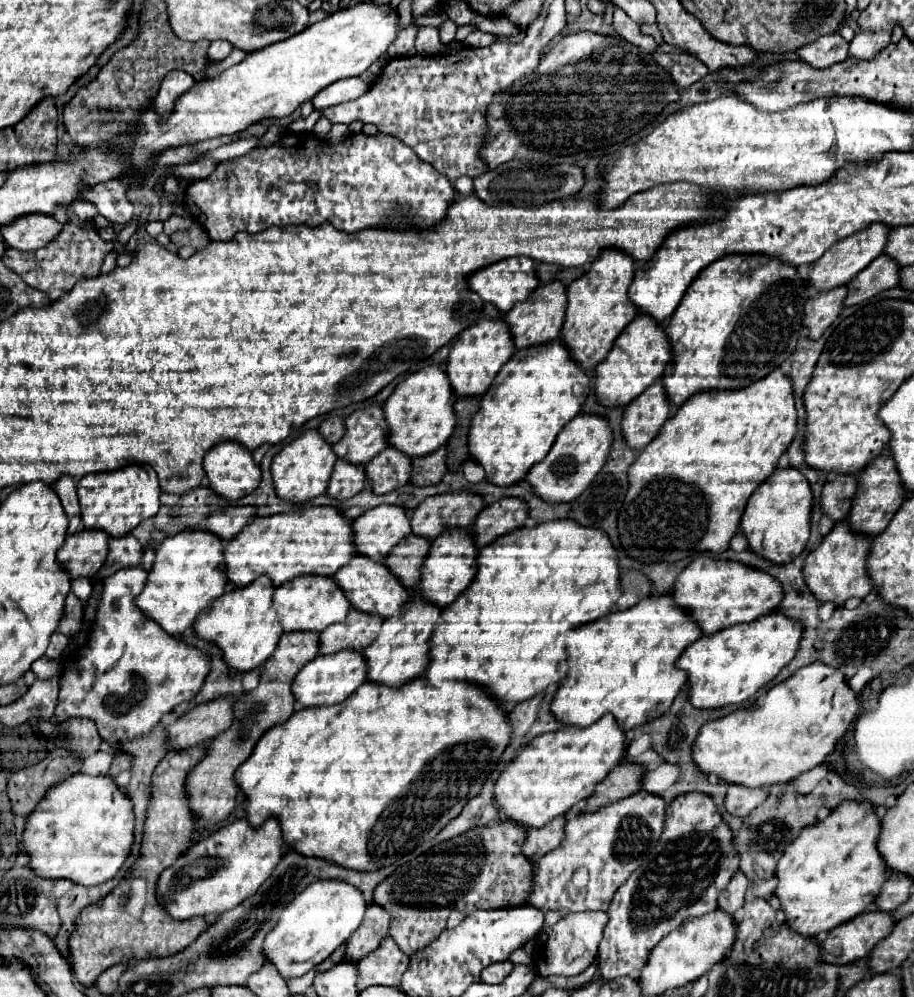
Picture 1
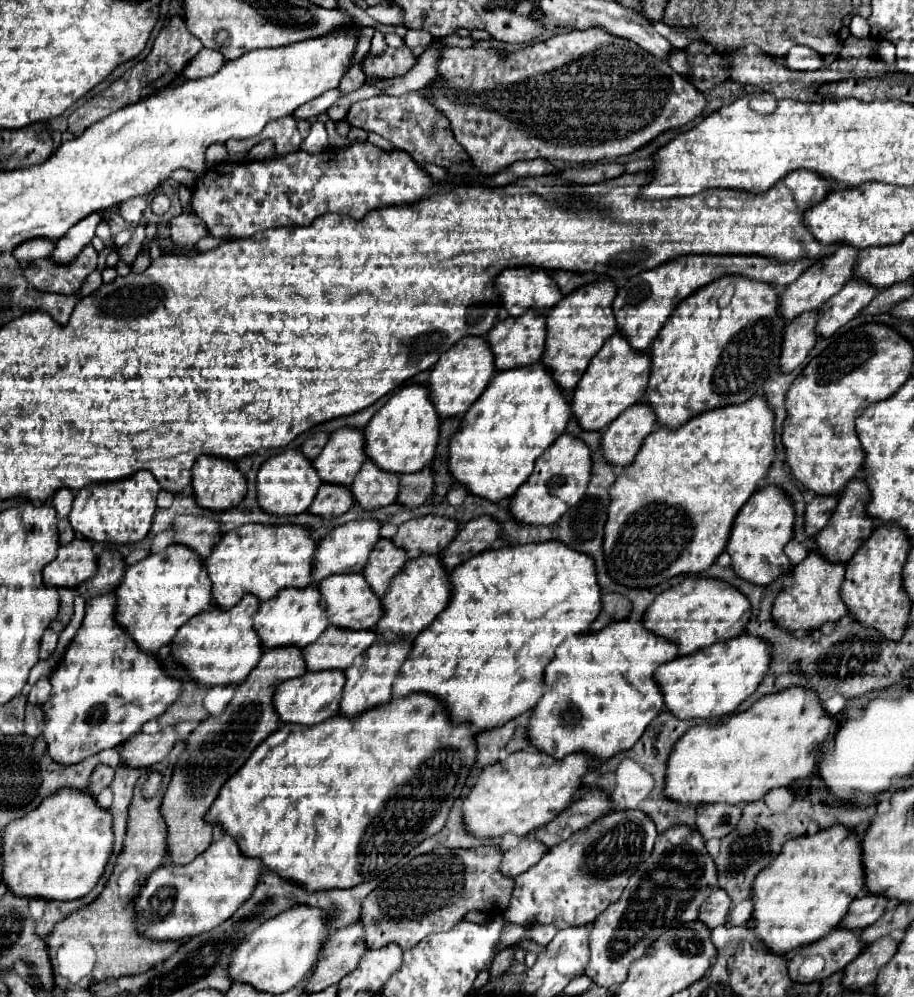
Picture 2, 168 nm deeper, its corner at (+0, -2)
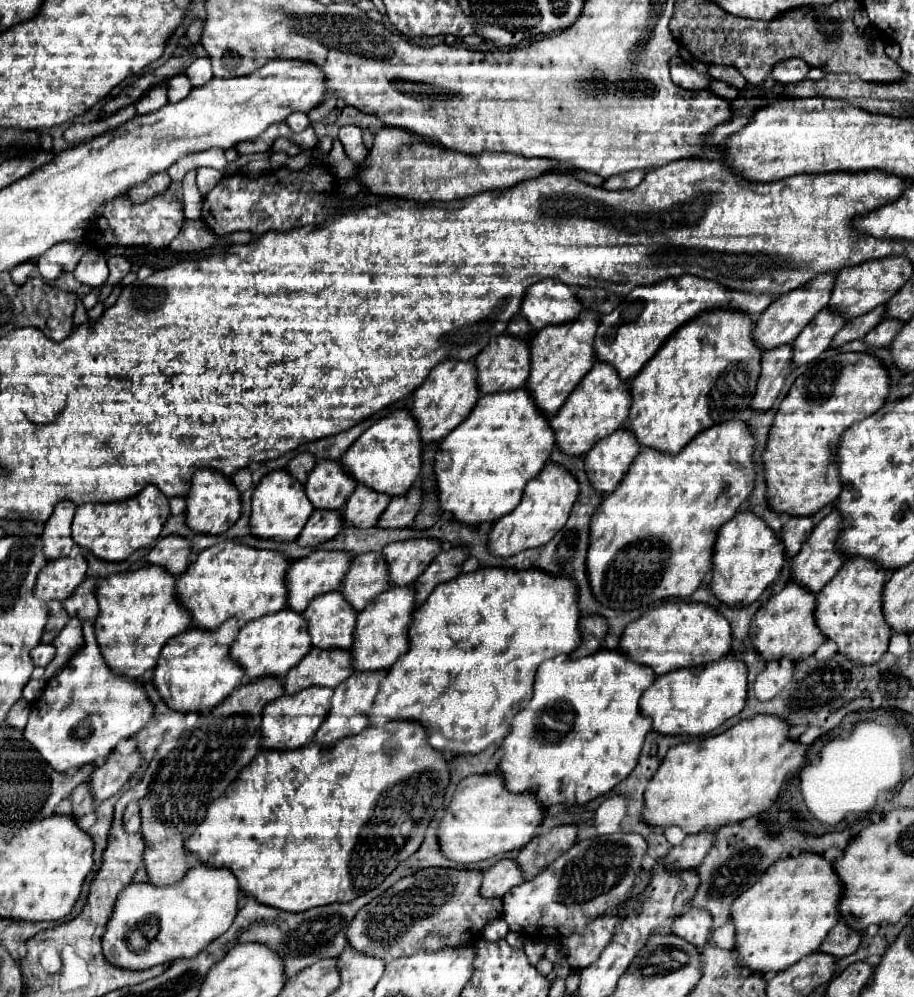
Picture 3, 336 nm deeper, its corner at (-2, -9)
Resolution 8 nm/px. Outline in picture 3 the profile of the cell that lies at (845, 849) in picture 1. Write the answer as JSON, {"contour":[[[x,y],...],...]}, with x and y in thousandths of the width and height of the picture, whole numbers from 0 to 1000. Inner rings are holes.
{"contour":[[[876,856],[872,860],[852,862],[828,882],[824,890],[819,890],[800,906],[806,962],[811,964],[813,970],[817,970],[828,978],[841,978],[841,976],[846,978],[872,966],[881,958],[892,956],[898,944],[905,940],[905,936],[911,932],[911,928],[918,922],[918,914],[916,914],[918,902],[920,902],[920,886],[918,880],[914,878],[909,864],[892,856]]]}

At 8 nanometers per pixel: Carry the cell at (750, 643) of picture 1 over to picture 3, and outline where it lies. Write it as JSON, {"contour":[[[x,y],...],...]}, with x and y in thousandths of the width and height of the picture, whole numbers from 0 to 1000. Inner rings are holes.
{"contour":[[[791,659],[780,667],[767,671],[741,671],[728,679],[719,679],[704,695],[699,713],[710,719],[714,733],[721,737],[771,737],[791,727],[798,719],[806,717],[815,707],[817,675],[815,667]]]}

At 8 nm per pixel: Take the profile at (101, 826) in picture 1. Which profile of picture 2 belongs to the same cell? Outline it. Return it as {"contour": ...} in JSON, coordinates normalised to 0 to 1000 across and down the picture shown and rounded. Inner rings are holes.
{"contour":[[[69,788],[60,796],[47,800],[47,804],[30,818],[14,822],[3,835],[3,883],[19,899],[27,901],[56,901],[56,903],[82,903],[95,899],[115,875],[115,869],[124,857],[124,816],[104,804],[104,798]]]}

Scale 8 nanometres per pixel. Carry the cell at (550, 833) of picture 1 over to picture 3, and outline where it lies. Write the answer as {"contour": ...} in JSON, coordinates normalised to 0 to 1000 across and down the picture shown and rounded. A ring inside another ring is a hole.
{"contour":[[[548,862],[539,870],[528,874],[528,888],[524,892],[526,900],[550,900],[557,892],[572,886],[570,872],[559,862]]]}

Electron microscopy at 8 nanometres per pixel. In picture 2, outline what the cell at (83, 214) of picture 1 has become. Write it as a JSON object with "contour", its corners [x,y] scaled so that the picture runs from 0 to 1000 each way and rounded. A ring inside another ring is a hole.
{"contour":[[[97,215],[95,219],[91,219],[91,223],[84,223],[69,239],[65,239],[56,259],[60,259],[60,263],[78,263],[78,259],[82,259],[82,255],[86,255],[86,251],[95,247],[95,243],[100,243],[108,223],[108,215]]]}

